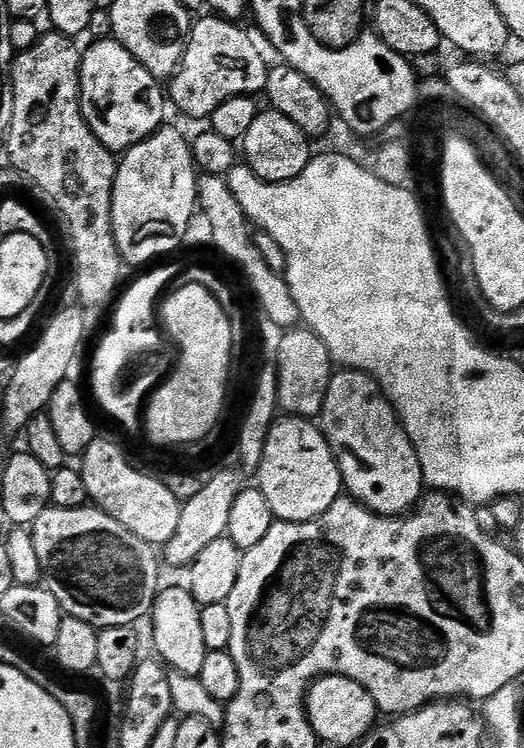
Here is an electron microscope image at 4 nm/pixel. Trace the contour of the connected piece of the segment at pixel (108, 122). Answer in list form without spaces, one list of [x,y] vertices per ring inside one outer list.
[[[115,38],[107,40],[96,40],[87,49],[83,49],[80,58],[80,109],[86,118],[86,122],[90,126],[90,130],[94,134],[94,138],[98,138],[98,142],[102,142],[102,146],[106,146],[113,154],[123,154],[128,149],[133,148],[138,142],[145,140],[150,134],[154,134],[165,123],[164,120],[164,100],[166,104],[166,88],[161,81],[154,78],[154,74],[150,74],[150,70],[146,70],[146,66],[142,66],[142,62],[138,62],[138,58],[134,58],[134,54],[130,54],[130,50],[126,50],[126,46],[122,46]]]

